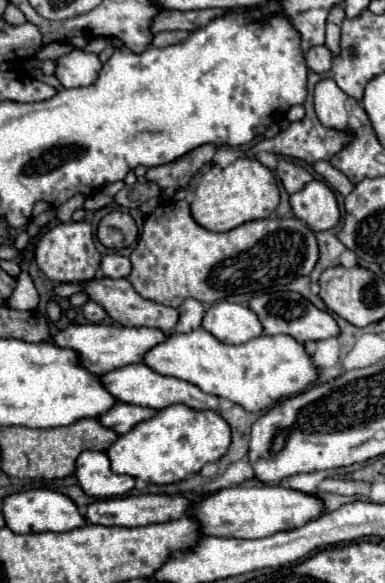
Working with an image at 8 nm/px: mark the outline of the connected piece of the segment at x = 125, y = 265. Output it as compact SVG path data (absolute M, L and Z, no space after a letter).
M109 253L101 259L101 273L105 277L111 277L111 279L121 279L121 277L127 277L131 273L131 261L123 255L117 255L117 253Z

